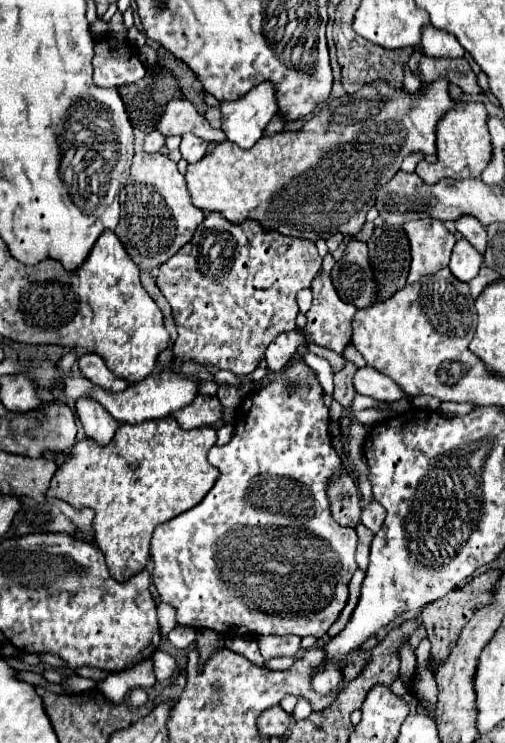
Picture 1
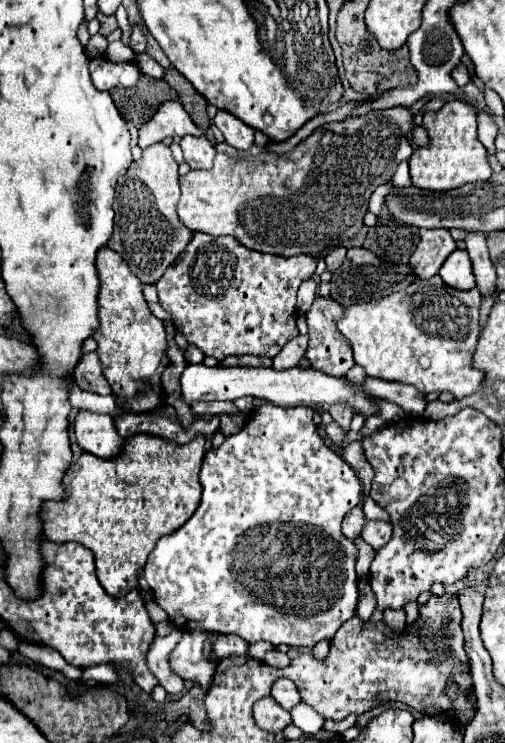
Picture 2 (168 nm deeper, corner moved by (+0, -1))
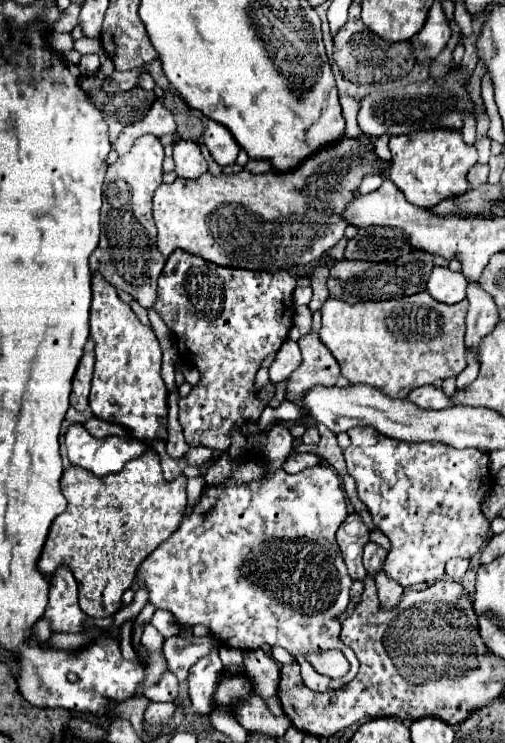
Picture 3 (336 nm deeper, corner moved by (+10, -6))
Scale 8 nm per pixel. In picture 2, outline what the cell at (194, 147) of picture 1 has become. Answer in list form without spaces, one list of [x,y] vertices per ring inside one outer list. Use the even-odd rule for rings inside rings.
[[[184,135],[180,147],[184,151],[184,161],[190,165],[190,169],[212,169],[216,149],[206,137]]]

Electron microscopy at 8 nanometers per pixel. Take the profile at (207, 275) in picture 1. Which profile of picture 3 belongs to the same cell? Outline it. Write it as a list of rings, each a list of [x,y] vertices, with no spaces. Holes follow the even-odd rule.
[[[174,252],[162,270],[158,280],[158,300],[154,310],[160,314],[164,324],[174,332],[178,354],[184,362],[194,364],[200,370],[198,390],[178,398],[180,426],[188,446],[206,446],[218,452],[226,452],[232,444],[230,434],[244,422],[256,422],[264,410],[258,396],[252,396],[256,372],[268,354],[280,350],[294,324],[294,300],[292,292],[296,280],[288,272],[252,272],[238,268],[218,268],[202,258],[188,256],[188,252]]]

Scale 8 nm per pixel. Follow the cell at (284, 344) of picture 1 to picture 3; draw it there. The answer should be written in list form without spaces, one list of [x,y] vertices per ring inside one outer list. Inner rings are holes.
[[[286,340],[282,344],[282,348],[278,350],[276,354],[276,360],[274,364],[270,366],[270,380],[274,384],[278,382],[284,382],[290,378],[290,374],[300,366],[300,348],[296,342],[292,340]]]

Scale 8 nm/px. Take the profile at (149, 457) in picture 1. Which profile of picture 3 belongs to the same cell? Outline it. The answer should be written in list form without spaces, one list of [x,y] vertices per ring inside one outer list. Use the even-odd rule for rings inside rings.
[[[148,450],[140,458],[126,462],[124,470],[100,478],[80,466],[70,466],[62,474],[62,494],[68,500],[68,508],[50,526],[48,538],[38,558],[38,570],[50,576],[60,566],[68,566],[78,582],[80,610],[86,612],[86,616],[96,618],[112,616],[120,610],[122,594],[132,586],[142,560],[178,530],[186,508],[186,476],[178,476],[172,482],[164,480],[158,454]]]

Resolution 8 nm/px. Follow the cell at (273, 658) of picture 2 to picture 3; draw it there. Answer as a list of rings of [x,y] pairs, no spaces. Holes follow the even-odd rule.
[[[246,650],[244,652],[244,668],[252,680],[254,692],[258,696],[262,696],[264,700],[268,698],[266,704],[274,716],[282,716],[284,710],[282,710],[280,700],[276,696],[278,680],[280,680],[278,664],[270,656],[266,656],[262,650]]]

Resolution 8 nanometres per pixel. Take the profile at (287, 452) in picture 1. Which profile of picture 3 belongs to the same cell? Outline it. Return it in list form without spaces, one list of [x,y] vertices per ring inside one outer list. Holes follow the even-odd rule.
[[[318,464],[314,468],[306,468],[298,474],[286,474],[284,470],[276,470],[276,474],[272,474],[268,480],[256,480],[252,484],[236,484],[234,480],[226,480],[220,486],[206,486],[202,490],[200,502],[194,506],[192,514],[180,524],[180,528],[164,542],[160,544],[140,566],[138,570],[138,582],[148,586],[150,592],[150,602],[156,608],[164,608],[170,610],[174,614],[174,618],[184,624],[184,626],[196,626],[202,624],[206,626],[224,646],[230,648],[238,648],[238,650],[258,650],[262,644],[270,644],[270,646],[282,646],[286,648],[290,654],[294,654],[298,666],[300,666],[300,674],[302,674],[302,682],[304,686],[308,686],[314,692],[330,692],[330,690],[338,690],[344,684],[348,684],[356,674],[358,674],[358,658],[356,654],[350,650],[340,640],[340,616],[346,612],[348,602],[350,602],[350,586],[352,586],[352,578],[346,572],[346,564],[342,560],[342,554],[338,550],[336,544],[336,530],[340,528],[342,520],[346,520],[348,516],[348,508],[346,508],[346,496],[340,484],[338,474],[326,466],[326,464]],[[312,650],[339,650],[348,662],[350,662],[350,670],[348,674],[344,674],[342,678],[328,678],[322,674],[316,674],[316,670],[312,668],[312,664],[304,658],[306,652]]]

